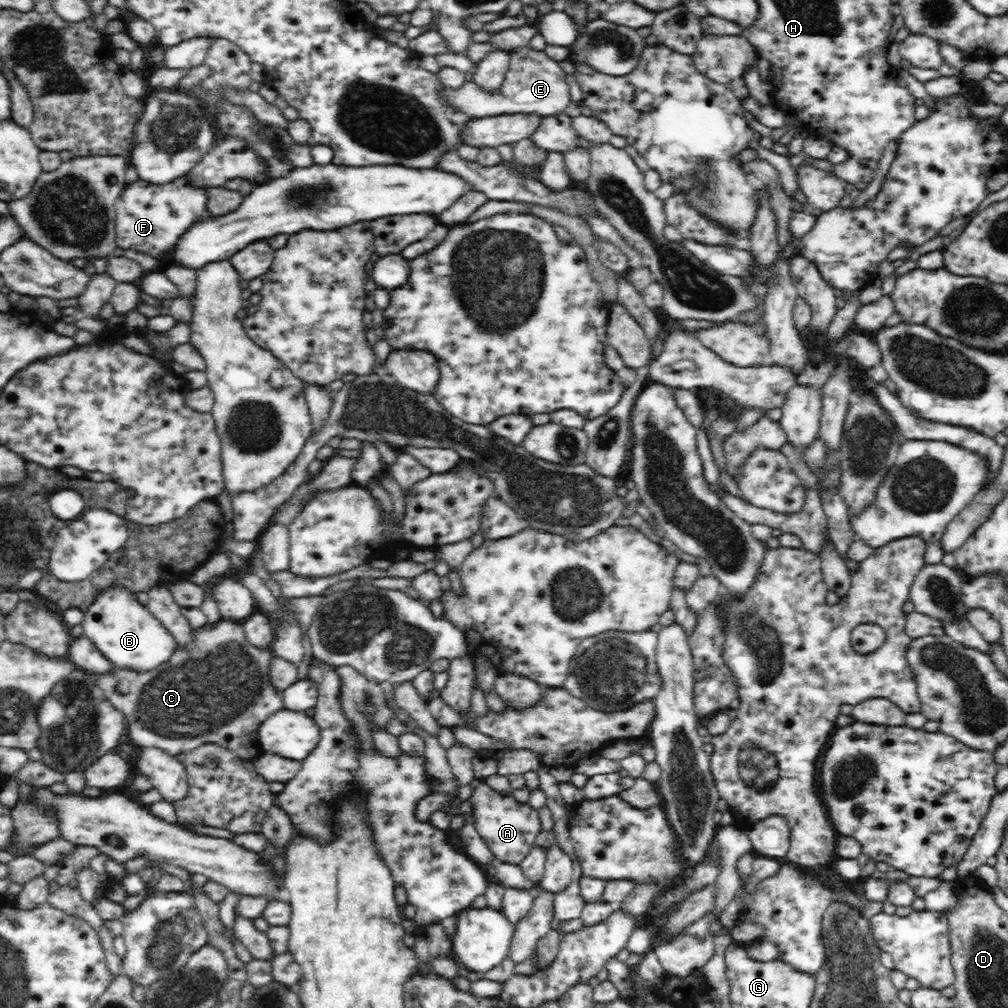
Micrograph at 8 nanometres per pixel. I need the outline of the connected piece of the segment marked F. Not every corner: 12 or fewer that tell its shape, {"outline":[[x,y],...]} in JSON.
{"outline":[[186,176],[115,200],[117,246],[165,259],[211,216]]}

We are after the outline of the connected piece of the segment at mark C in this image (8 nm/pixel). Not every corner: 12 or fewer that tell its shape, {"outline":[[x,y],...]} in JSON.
{"outline":[[242,624],[156,670],[94,673],[127,740],[252,760],[283,710]]}

